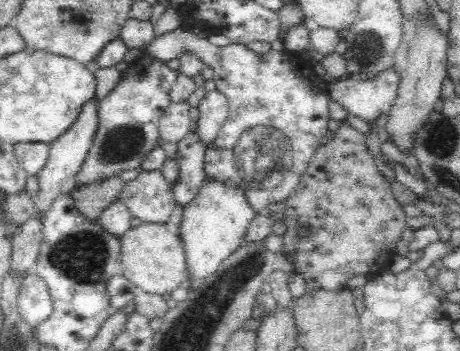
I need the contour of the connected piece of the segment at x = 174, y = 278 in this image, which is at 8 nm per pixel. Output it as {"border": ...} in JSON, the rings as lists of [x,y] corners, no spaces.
{"border":[[[142,222],[125,231],[119,238],[121,274],[139,287],[140,291],[164,297],[165,294],[181,290],[187,277],[186,252],[181,239],[171,226]]]}

